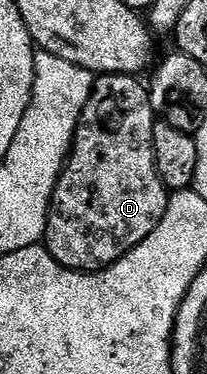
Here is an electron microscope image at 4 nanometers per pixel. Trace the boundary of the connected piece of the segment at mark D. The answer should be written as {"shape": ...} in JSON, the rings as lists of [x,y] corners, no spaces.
{"shape":[[[129,74],[102,75],[91,89],[75,130],[71,154],[67,157],[67,165],[51,197],[45,235],[49,253],[70,270],[94,272],[112,266],[133,248],[137,248],[137,244],[144,242],[149,232],[161,224],[161,216],[165,216],[169,191],[157,172],[153,148],[153,128],[157,115],[151,106],[148,87],[144,83],[142,86],[139,81],[138,77]]]}

